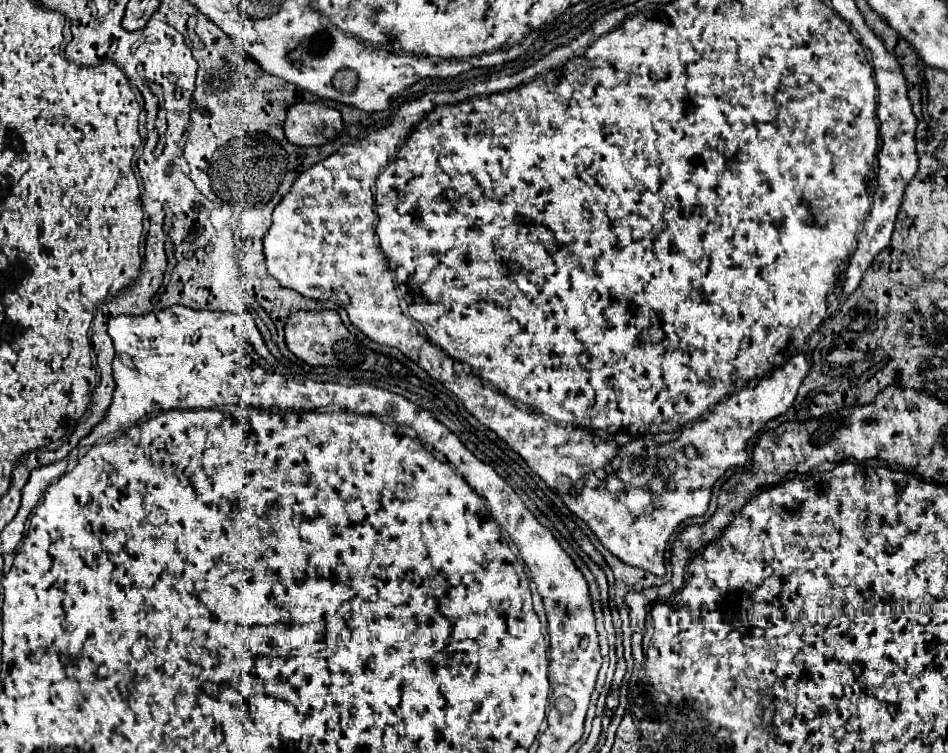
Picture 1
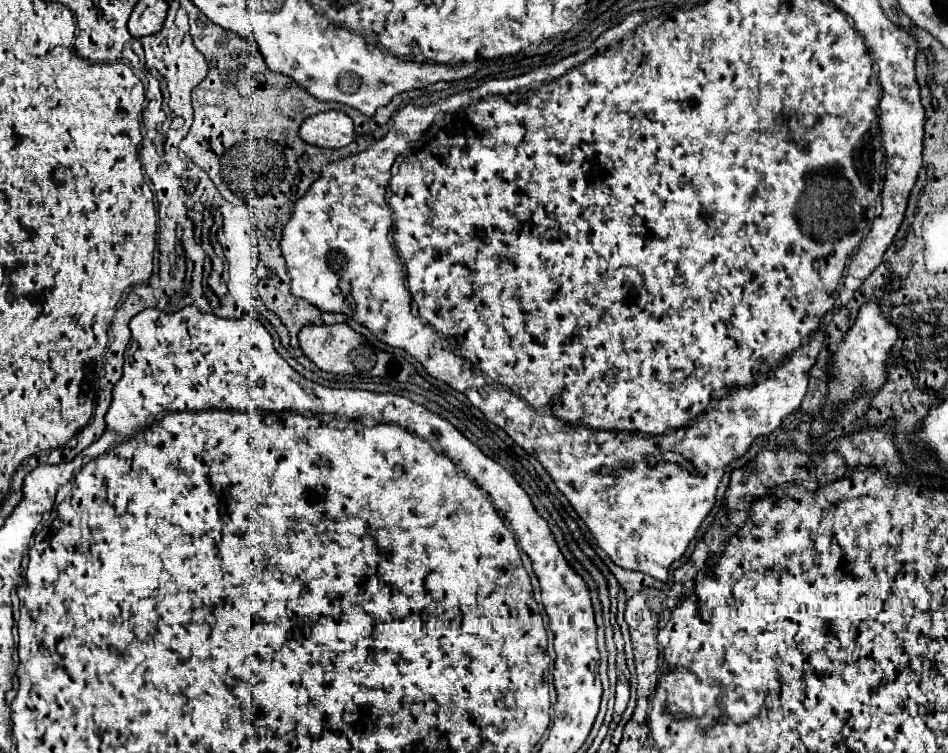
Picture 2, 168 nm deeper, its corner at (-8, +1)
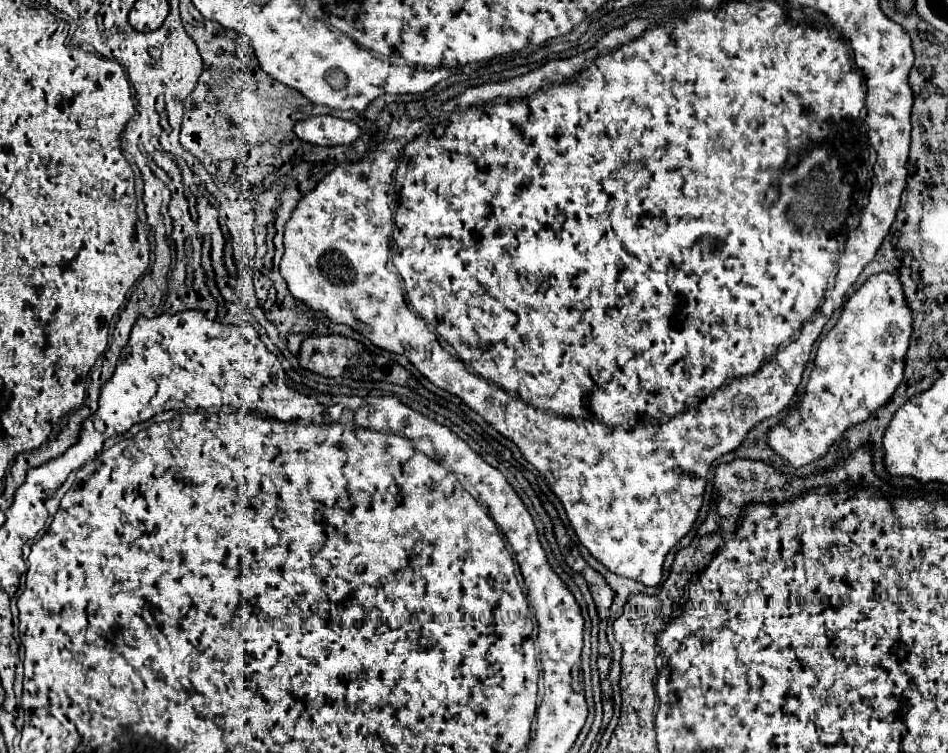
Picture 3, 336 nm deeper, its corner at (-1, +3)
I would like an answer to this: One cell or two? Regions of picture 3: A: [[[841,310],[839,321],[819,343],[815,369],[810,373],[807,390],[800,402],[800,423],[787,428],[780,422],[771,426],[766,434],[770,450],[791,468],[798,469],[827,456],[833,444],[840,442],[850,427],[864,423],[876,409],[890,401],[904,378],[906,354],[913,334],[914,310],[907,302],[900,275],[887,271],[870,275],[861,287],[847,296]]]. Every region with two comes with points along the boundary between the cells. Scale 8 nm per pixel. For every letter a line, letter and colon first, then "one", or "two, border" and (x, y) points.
A: one

